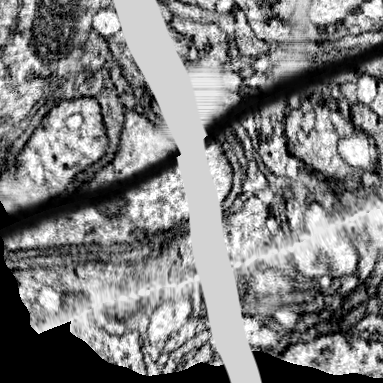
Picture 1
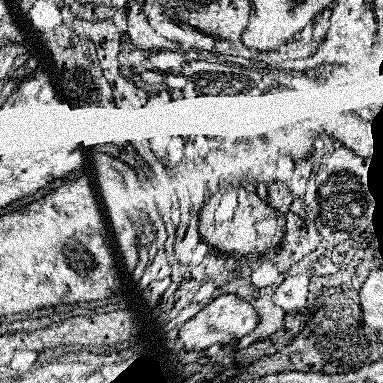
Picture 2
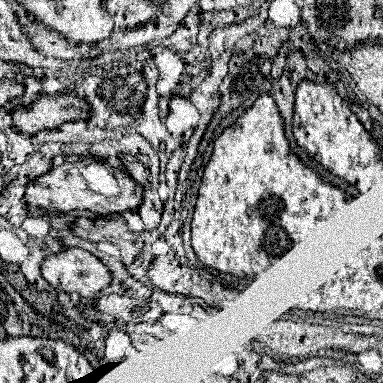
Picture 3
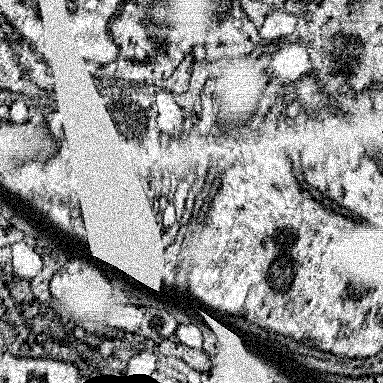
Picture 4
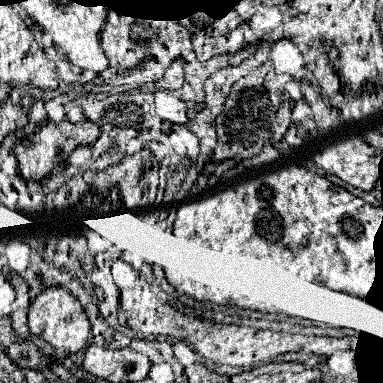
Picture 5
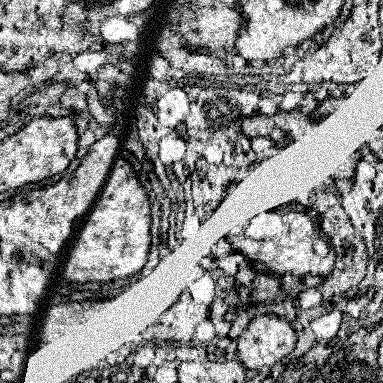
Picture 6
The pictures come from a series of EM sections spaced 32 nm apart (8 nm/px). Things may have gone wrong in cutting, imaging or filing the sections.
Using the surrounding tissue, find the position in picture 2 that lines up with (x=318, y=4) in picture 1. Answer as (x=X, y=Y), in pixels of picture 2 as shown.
(x=255, y=32)

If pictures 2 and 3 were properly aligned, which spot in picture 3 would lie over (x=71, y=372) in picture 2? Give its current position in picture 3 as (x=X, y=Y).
(x=323, y=377)

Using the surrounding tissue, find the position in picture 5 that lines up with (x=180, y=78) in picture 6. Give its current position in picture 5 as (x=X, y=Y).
(x=157, y=87)

